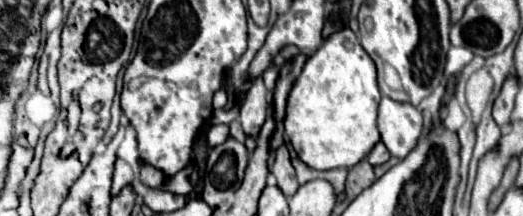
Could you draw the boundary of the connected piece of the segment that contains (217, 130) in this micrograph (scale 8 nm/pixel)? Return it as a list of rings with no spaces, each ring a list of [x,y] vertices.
[[[215,124],[207,132],[207,146],[215,148],[215,146],[223,144],[223,140],[227,140],[227,138],[229,138],[229,126],[227,124]]]

